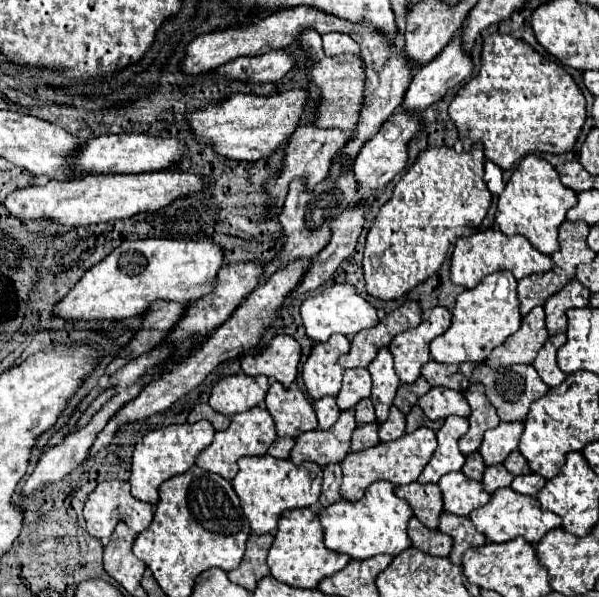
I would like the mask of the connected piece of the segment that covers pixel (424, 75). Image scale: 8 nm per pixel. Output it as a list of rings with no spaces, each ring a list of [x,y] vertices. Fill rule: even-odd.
[[[454,37],[446,49],[442,49],[442,53],[438,53],[436,61],[430,61],[430,65],[422,65],[422,69],[418,69],[412,77],[412,83],[404,95],[404,103],[402,109],[410,111],[410,113],[422,113],[424,109],[428,109],[430,105],[434,105],[436,101],[440,101],[448,89],[460,85],[464,79],[470,77],[474,69],[474,63],[470,59],[470,53],[466,53],[462,49],[462,41],[458,41],[458,37]]]

